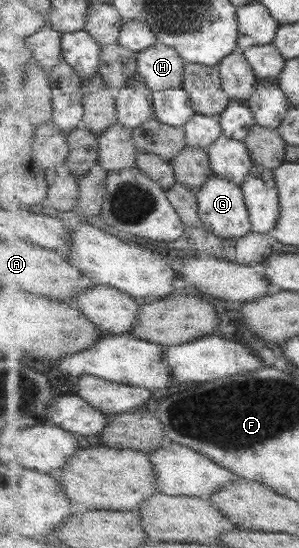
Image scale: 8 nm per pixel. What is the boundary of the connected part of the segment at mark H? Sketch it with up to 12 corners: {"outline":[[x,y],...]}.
{"outline":[[156,44],[138,52],[154,92],[183,88],[186,59]]}

